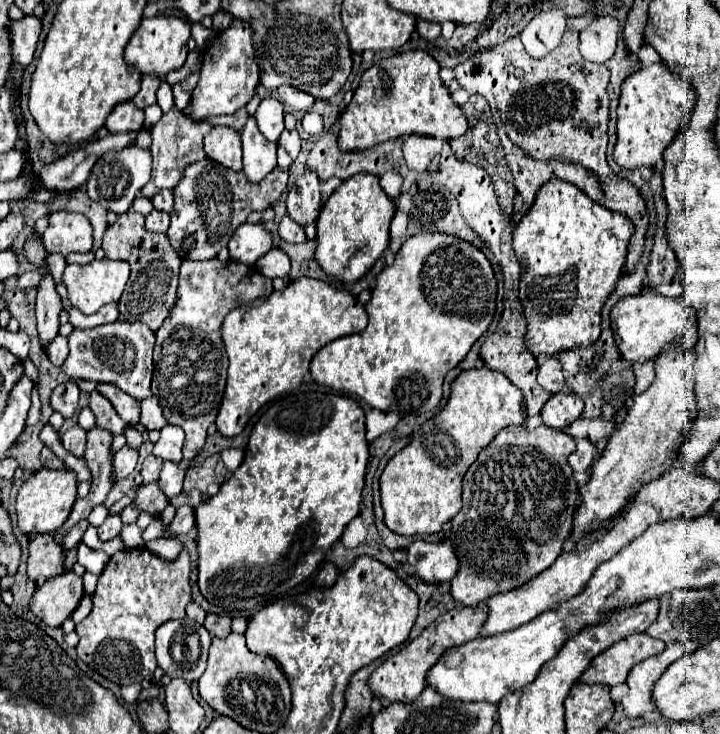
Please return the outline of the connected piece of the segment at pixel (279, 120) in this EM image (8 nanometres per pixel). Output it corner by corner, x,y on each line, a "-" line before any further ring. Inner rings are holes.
268,97
260,103
254,117
258,121
258,129
262,131
262,135
268,141
276,143
280,133
284,131
284,105
278,99

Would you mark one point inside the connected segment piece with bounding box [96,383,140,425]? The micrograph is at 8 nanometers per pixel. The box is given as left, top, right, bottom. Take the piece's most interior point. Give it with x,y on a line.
127,407

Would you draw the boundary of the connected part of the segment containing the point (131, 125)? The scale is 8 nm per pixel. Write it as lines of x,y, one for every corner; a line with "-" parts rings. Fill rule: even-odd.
132,101
120,103
112,109
106,119
106,129
110,133
134,133
140,131
144,123
144,111
138,109

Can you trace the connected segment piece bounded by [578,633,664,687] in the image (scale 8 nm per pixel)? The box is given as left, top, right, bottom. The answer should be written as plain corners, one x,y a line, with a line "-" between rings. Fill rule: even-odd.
646,633
628,635
626,639
614,643
612,647
602,651
598,657
594,657
590,667
582,673
578,681
580,683
602,683
608,687
624,683
628,671
636,663
652,655
658,655
662,651
664,651
664,643

